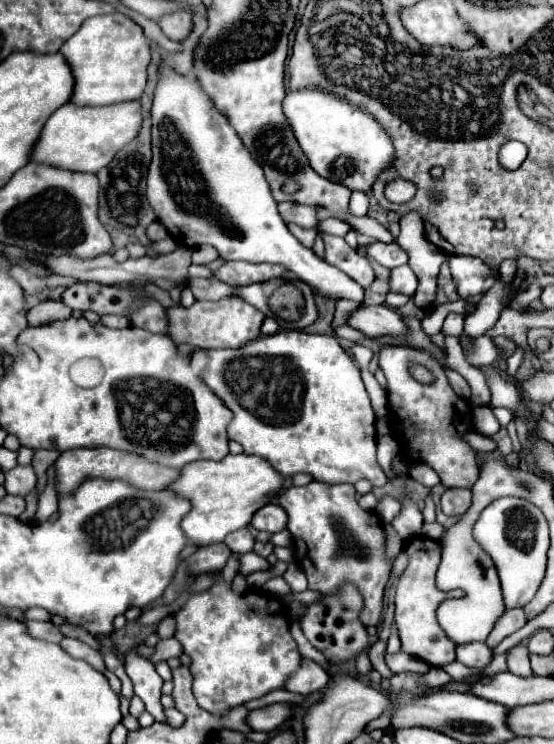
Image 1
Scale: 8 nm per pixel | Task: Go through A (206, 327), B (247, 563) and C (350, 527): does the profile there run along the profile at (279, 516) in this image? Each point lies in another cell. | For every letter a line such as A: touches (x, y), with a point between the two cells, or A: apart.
A: apart
B: apart
C: touches (285, 512)

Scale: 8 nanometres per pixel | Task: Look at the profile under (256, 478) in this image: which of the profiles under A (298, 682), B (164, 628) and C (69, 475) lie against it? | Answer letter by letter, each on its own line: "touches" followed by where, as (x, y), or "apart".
A: apart
B: apart
C: touches (176, 480)

